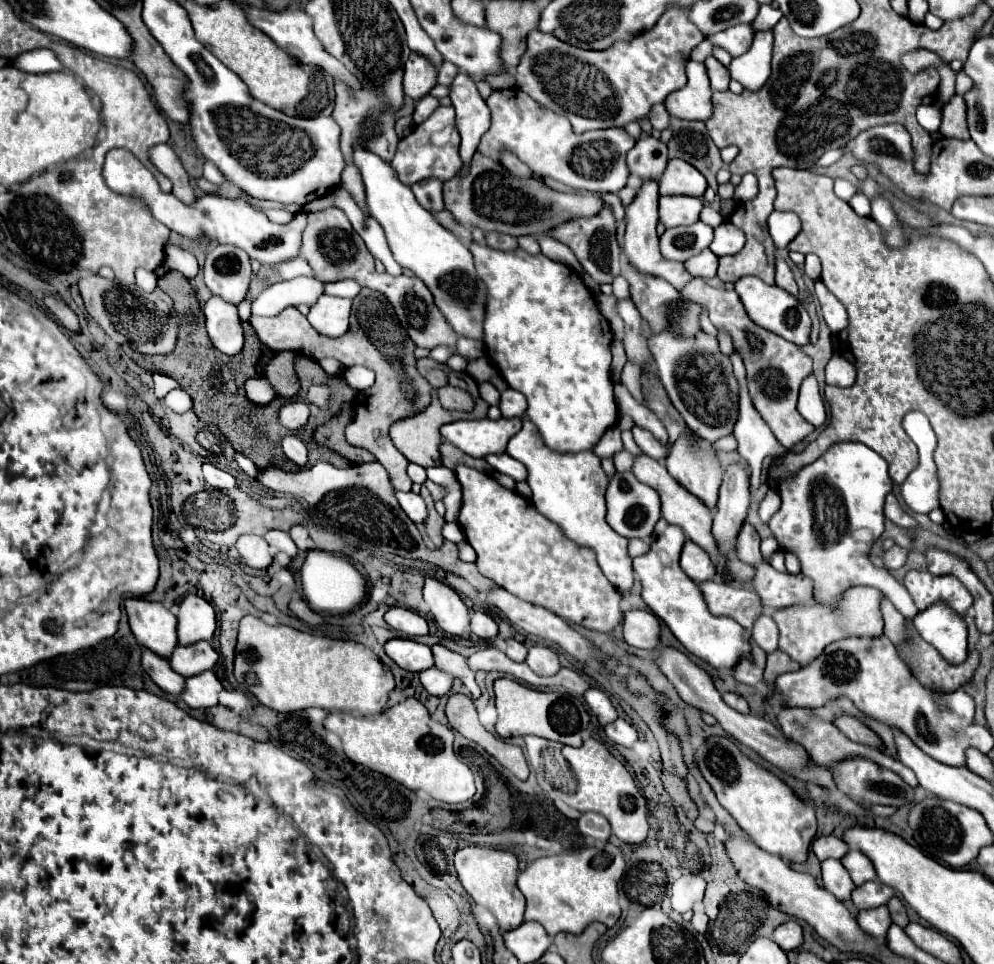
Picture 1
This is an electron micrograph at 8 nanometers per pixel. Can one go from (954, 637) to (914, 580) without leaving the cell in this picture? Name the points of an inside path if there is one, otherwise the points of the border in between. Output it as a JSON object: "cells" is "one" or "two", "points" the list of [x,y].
{"cells":"two","points":[[919,611],[923,611],[923,609],[935,603],[935,601],[945,600],[959,615],[964,616]]}

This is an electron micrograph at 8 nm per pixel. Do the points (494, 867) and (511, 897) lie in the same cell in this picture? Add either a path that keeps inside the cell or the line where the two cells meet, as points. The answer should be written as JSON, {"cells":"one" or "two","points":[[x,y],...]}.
{"cells":"one","points":[[499,883]]}

